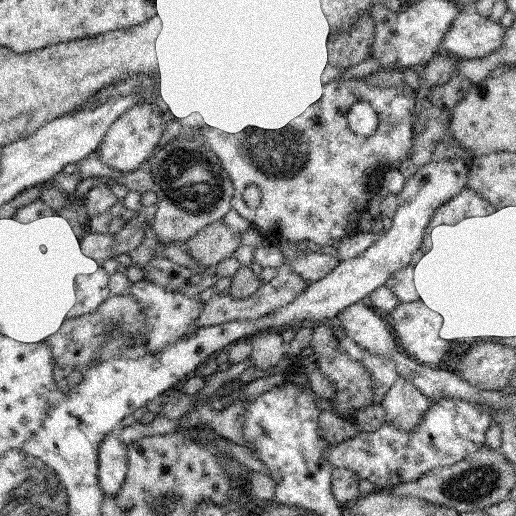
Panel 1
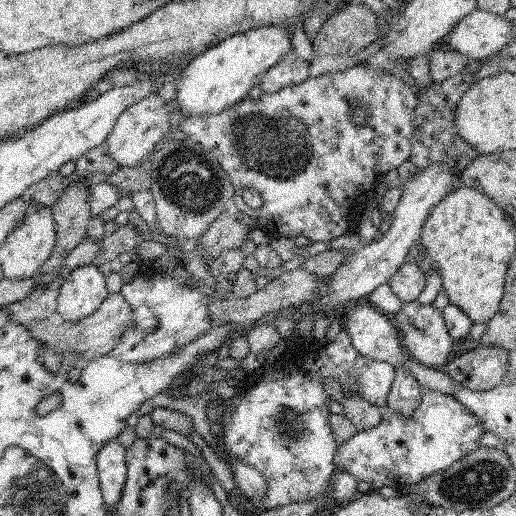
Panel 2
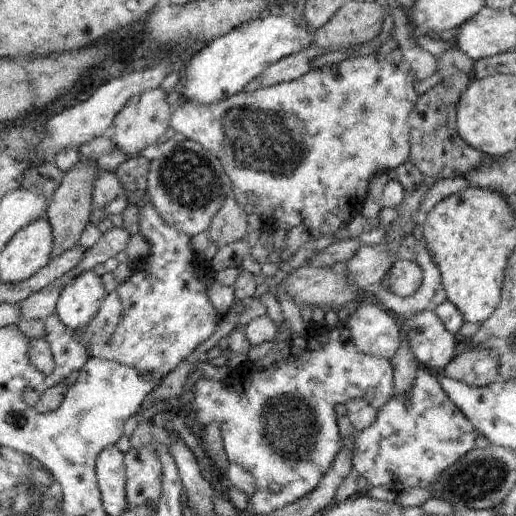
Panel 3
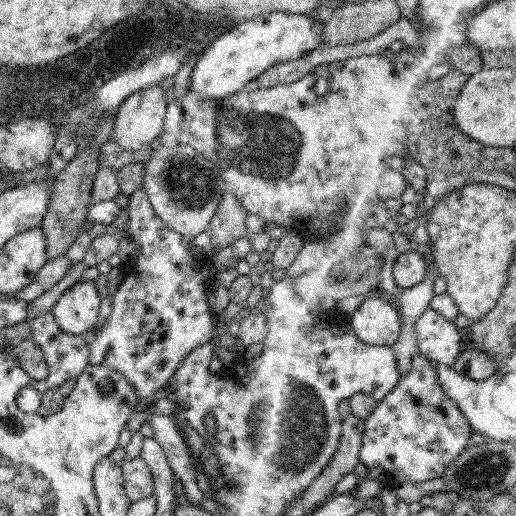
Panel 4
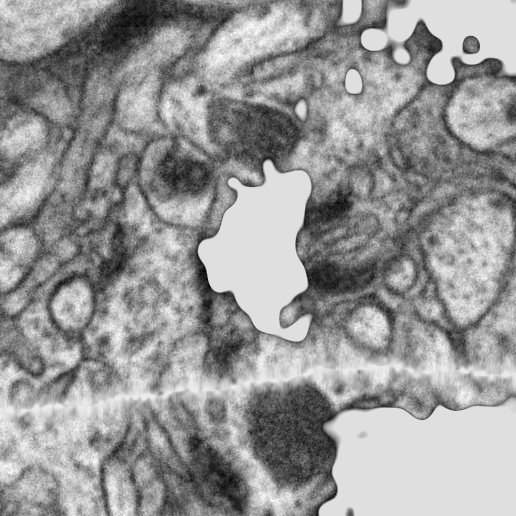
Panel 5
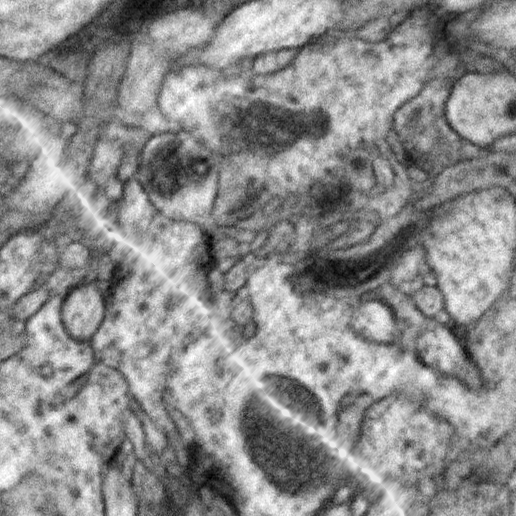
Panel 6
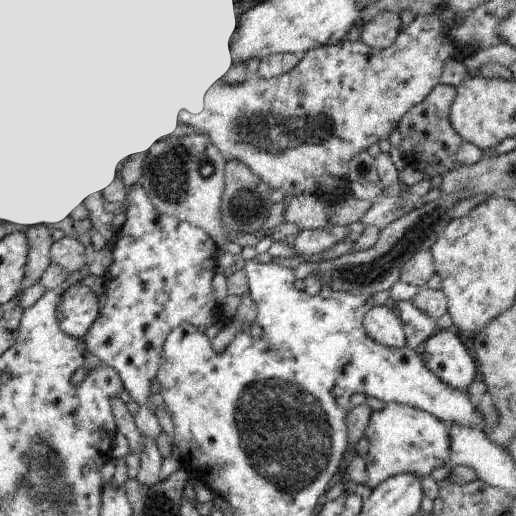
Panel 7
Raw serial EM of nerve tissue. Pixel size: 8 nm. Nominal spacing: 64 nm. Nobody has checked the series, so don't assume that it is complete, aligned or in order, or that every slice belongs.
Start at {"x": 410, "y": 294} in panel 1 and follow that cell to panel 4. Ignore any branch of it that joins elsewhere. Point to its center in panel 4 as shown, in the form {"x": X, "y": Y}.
{"x": 409, "y": 270}

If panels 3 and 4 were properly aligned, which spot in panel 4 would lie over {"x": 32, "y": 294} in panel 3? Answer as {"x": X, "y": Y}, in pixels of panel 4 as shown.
{"x": 30, "y": 300}

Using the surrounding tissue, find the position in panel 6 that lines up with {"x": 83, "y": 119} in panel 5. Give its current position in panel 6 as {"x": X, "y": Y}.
{"x": 84, "y": 115}

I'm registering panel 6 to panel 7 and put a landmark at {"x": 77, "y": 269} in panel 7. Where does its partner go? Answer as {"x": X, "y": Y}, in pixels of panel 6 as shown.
{"x": 82, "y": 273}

